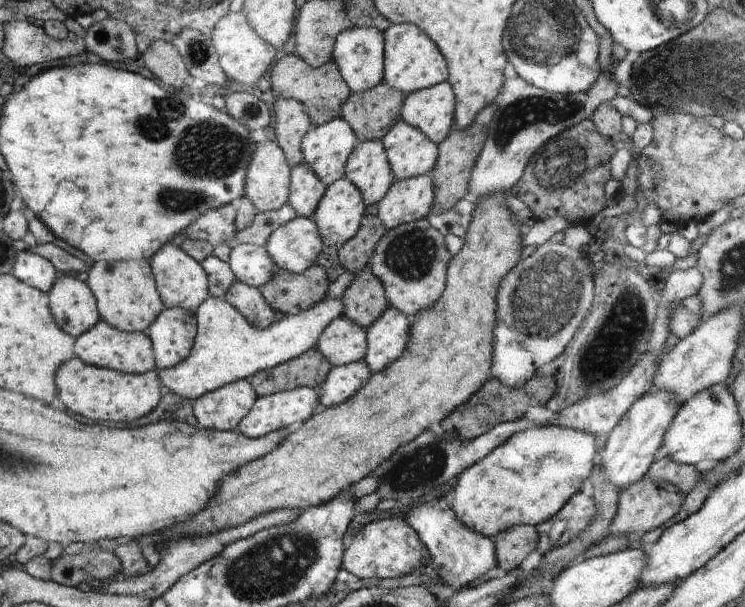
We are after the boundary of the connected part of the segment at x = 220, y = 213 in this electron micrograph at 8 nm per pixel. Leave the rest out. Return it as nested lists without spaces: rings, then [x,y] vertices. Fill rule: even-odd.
[[[232,204],[212,208],[206,214],[198,216],[188,228],[184,228],[192,240],[204,240],[216,247],[226,244],[236,234],[235,209]]]

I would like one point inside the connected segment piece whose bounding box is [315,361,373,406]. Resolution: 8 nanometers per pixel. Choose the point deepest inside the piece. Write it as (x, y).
(342, 381)

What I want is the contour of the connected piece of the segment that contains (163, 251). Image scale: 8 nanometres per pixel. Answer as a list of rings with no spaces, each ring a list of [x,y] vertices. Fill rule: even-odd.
[[[164,244],[149,260],[160,300],[166,309],[183,308],[195,314],[196,309],[209,294],[208,277],[202,265],[186,254],[180,247]]]

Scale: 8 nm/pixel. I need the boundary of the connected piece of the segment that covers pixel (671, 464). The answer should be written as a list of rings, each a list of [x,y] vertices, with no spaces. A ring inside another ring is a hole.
[[[670,458],[655,460],[643,476],[646,480],[662,480],[672,486],[676,486],[682,494],[687,495],[704,475],[699,472],[695,465],[680,464]]]

